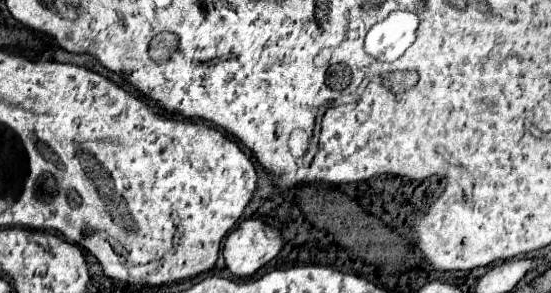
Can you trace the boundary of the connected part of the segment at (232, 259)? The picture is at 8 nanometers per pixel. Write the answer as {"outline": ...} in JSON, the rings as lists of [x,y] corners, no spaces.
{"outline":[[[261,219],[239,223],[223,242],[222,254],[227,269],[237,277],[249,277],[269,263],[283,247],[281,233]]]}

